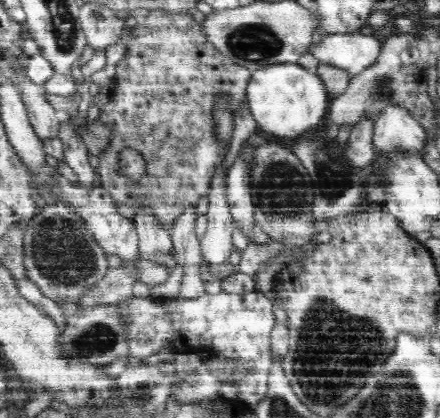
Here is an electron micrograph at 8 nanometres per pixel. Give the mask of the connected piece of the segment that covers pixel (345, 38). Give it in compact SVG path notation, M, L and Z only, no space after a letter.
M361 33L323 34L311 44L310 52L319 63L345 69L351 76L363 73L378 60L382 44L373 35L365 36Z

